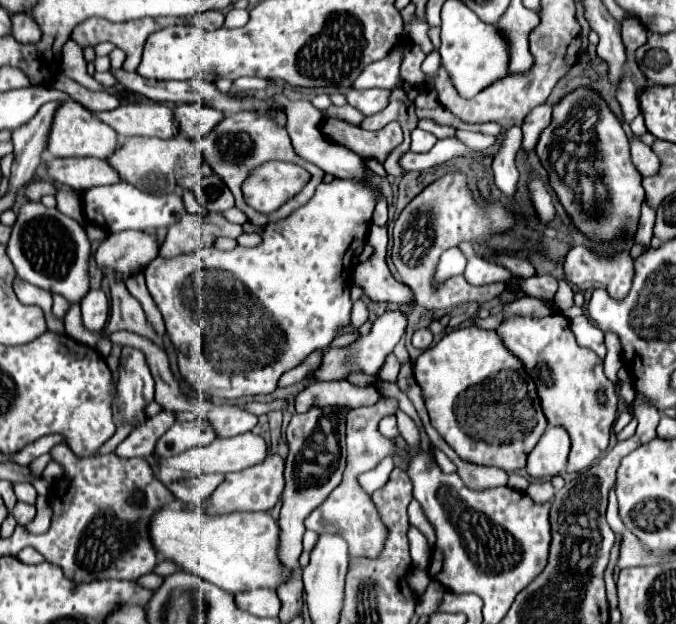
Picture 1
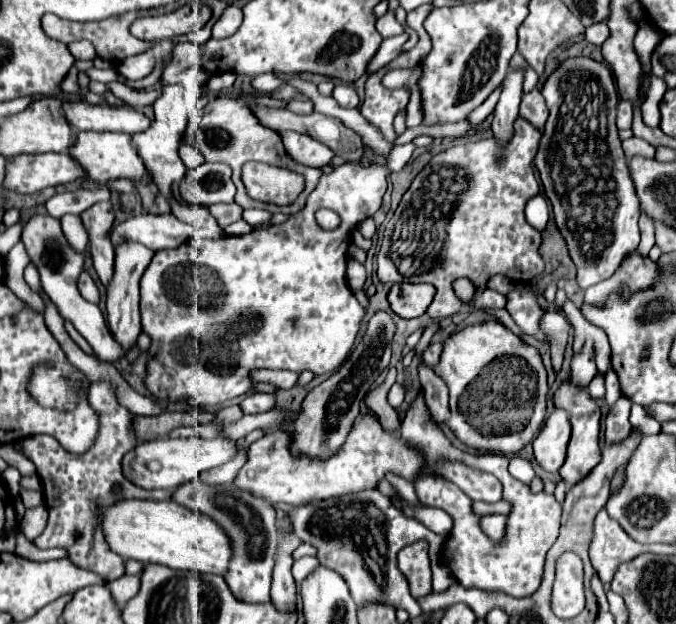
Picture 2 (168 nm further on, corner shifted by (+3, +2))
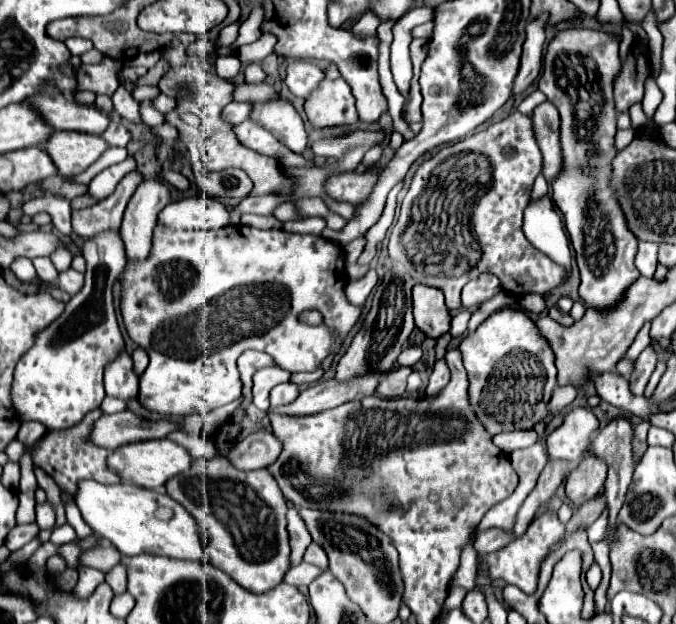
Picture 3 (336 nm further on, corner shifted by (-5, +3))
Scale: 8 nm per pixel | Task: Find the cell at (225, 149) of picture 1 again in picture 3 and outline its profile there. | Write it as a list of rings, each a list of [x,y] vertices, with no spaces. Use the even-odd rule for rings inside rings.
[[[177,66],[171,68],[159,82],[159,90],[161,94],[167,96],[177,96],[177,108],[173,112],[165,114],[165,124],[175,122],[177,126],[177,118],[185,120],[183,126],[183,136],[187,140],[191,140],[193,144],[197,144],[197,148],[201,150],[203,156],[203,164],[205,170],[209,172],[221,172],[225,168],[241,168],[243,172],[247,172],[247,176],[253,180],[255,188],[251,192],[251,196],[259,196],[259,194],[269,194],[269,192],[283,192],[287,194],[291,190],[291,180],[285,178],[281,166],[267,156],[261,156],[245,146],[241,146],[233,134],[231,124],[221,120],[221,110],[223,106],[227,106],[231,102],[231,92],[233,92],[233,84],[229,84],[227,80],[219,78],[213,72],[195,72],[191,70],[191,66]]]

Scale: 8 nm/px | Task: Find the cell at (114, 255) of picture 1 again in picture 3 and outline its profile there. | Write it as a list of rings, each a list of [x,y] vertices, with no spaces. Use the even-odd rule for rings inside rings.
[[[191,196],[171,202],[161,210],[159,222],[181,230],[207,230],[223,228],[229,224],[229,212],[219,198]]]

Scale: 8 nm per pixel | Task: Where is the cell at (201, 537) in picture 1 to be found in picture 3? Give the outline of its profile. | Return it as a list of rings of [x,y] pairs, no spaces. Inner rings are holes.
[[[83,480],[81,484],[77,484],[75,504],[79,506],[81,516],[91,526],[93,534],[109,540],[121,554],[137,556],[145,552],[179,560],[201,560],[203,556],[197,522],[179,502],[175,502],[167,494],[151,492],[129,482],[99,484],[95,480]],[[159,506],[169,506],[173,510],[173,518],[159,520],[155,516],[155,510]]]

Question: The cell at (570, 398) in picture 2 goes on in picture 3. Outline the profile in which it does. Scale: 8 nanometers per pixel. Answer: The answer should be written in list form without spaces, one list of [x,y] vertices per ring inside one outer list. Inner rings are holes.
[[[583,456],[579,466],[569,474],[565,492],[571,504],[581,506],[589,498],[593,498],[605,484],[607,478],[607,466],[603,460],[595,456]]]

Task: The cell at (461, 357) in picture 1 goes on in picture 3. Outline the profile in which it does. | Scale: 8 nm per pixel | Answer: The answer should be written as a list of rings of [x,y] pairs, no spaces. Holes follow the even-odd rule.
[[[503,308],[491,314],[473,334],[469,334],[461,346],[463,364],[469,374],[469,402],[475,410],[477,418],[491,434],[511,432],[511,430],[531,430],[539,420],[547,416],[547,402],[551,400],[553,388],[557,384],[557,368],[553,360],[553,350],[541,336],[537,336],[537,326],[527,316],[527,312],[519,308]]]

